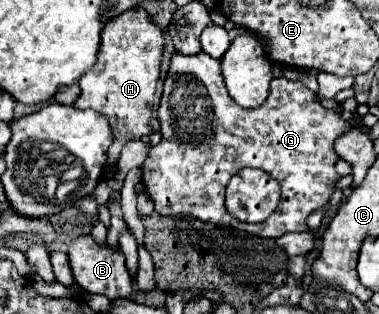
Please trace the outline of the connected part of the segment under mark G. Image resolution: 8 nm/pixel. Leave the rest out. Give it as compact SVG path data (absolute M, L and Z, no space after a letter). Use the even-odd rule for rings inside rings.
M205 52L199 56L173 54L171 68L163 84L159 124L163 140L149 150L149 156L141 166L143 186L155 204L155 212L163 216L191 214L193 218L215 226L235 226L267 238L279 238L287 232L305 232L307 216L331 200L333 186L341 178L335 172L335 162L339 160L335 152L335 140L353 128L351 122L339 116L339 112L323 108L319 100L315 100L315 94L299 80L275 78L271 82L271 92L261 106L251 110L241 108L225 88L221 62ZM243 168L259 168L275 178L281 186L279 206L265 222L241 224L225 208L225 186Z

